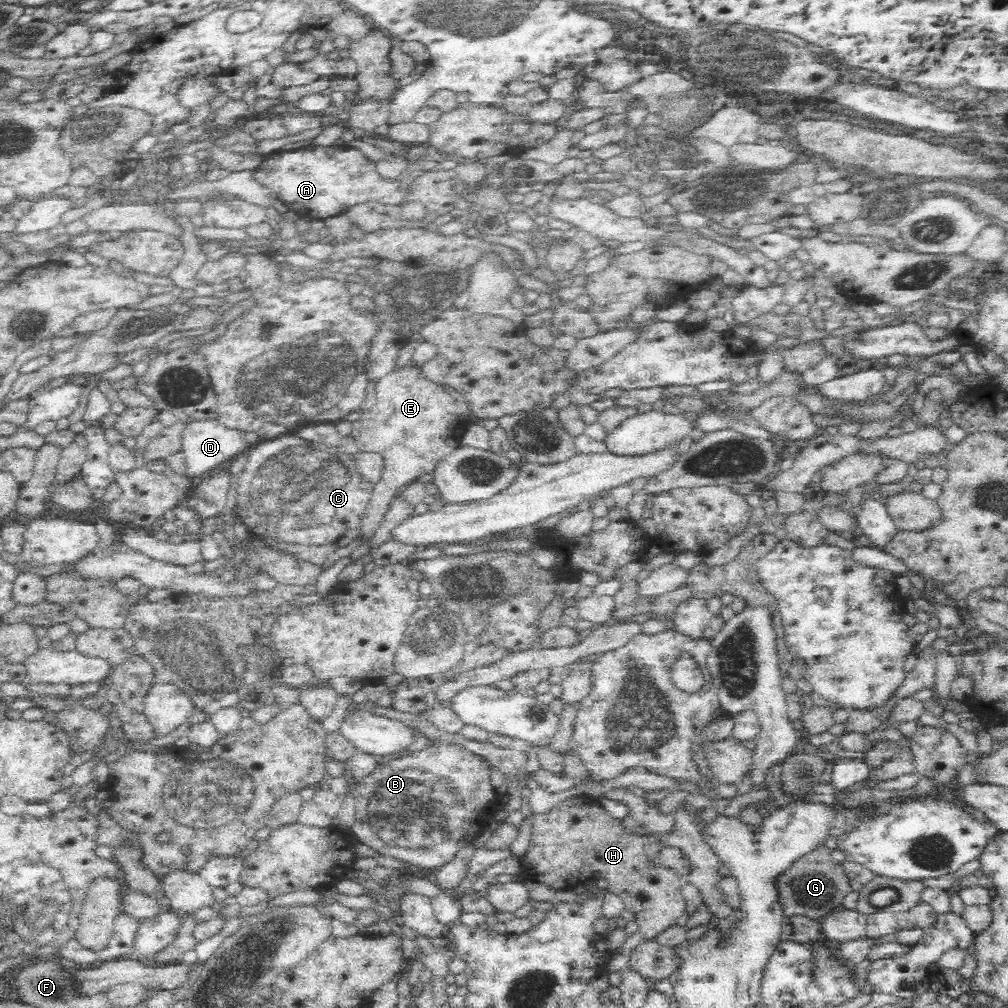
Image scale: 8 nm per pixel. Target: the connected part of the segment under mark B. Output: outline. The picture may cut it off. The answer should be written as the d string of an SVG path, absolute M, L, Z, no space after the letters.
M430 741L434 744L432 747L391 760L355 782L356 821L351 830L359 842L371 850L433 872L448 864L460 850L473 845L478 836L488 832L502 814L503 796L492 786L491 764L486 759L457 745Z

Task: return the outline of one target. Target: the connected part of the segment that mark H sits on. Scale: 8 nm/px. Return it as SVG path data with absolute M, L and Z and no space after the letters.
M585 796L568 798L567 800L564 800L564 802L556 803L550 810L544 811L543 813L534 813L531 816L531 822L532 830L528 850L526 850L525 856L522 859L519 859L523 864L520 873L525 874L529 880L543 882L555 890L568 890L578 884L585 883L591 876L597 875L605 878L608 880L607 888L609 892L619 896L624 903L625 909L635 914L635 922L638 924L639 932L645 941L656 941L656 938L658 938L658 936L660 936L664 930L668 930L670 926L674 926L674 924L678 922L678 918L680 918L680 916L685 913L687 906L686 899L684 899L684 895L682 894L683 877L681 877L681 874L671 869L648 869L648 862L652 860L652 856L654 856L656 852L660 852L660 850L662 850L662 845L649 834L638 836L626 833L621 826L621 821L608 814L606 810L603 809L602 804L596 805L594 802L592 802L592 800L590 800L590 798L585 798Z

